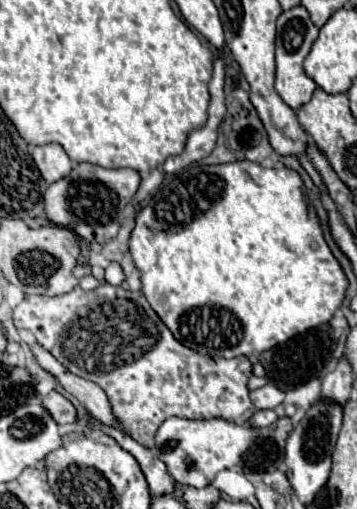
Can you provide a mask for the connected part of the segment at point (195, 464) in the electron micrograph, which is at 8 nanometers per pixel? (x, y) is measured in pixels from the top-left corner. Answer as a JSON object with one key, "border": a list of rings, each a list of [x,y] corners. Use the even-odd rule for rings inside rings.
{"border":[[[170,417],[160,425],[156,433],[156,447],[152,451],[166,463],[168,473],[174,477],[174,481],[190,487],[206,487],[214,481],[218,471],[238,465],[240,457],[252,443],[254,427],[250,425],[238,425],[222,417],[210,419]]]}

